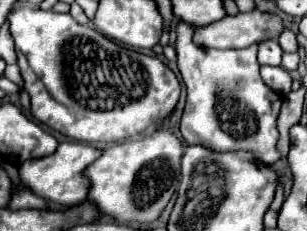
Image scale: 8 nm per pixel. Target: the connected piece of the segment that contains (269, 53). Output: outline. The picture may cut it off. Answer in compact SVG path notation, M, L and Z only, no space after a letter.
M265 40L265 44L259 44L259 64L279 66L281 54L283 54L283 50L277 44L277 40Z

